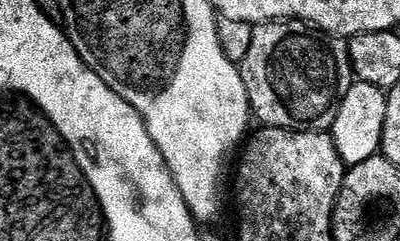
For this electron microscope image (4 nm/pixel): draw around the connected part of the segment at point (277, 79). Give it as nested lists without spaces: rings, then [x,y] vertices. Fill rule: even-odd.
[[[274,21],[259,23],[253,28],[251,49],[239,65],[241,80],[249,94],[249,106],[252,114],[257,115],[267,127],[281,127],[284,131],[323,131],[328,132],[335,117],[339,117],[339,105],[343,97],[353,88],[355,76],[349,60],[349,45],[344,38],[330,38],[324,33],[310,29],[301,21]],[[275,95],[281,103],[299,103],[299,109],[281,109]]]

